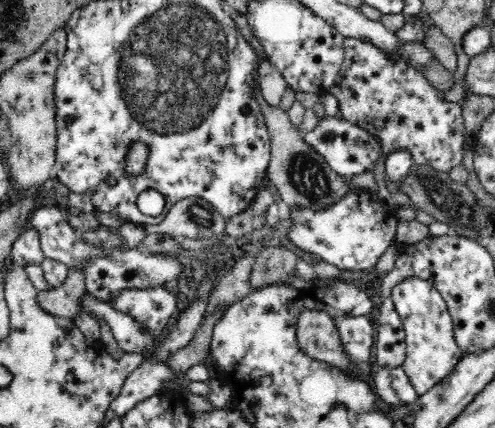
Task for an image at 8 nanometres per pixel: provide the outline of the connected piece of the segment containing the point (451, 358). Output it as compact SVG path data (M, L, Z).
M420 276L400 280L391 292L392 302L405 332L403 367L419 395L442 382L464 360L466 354L456 343L454 321L447 302L436 285Z

